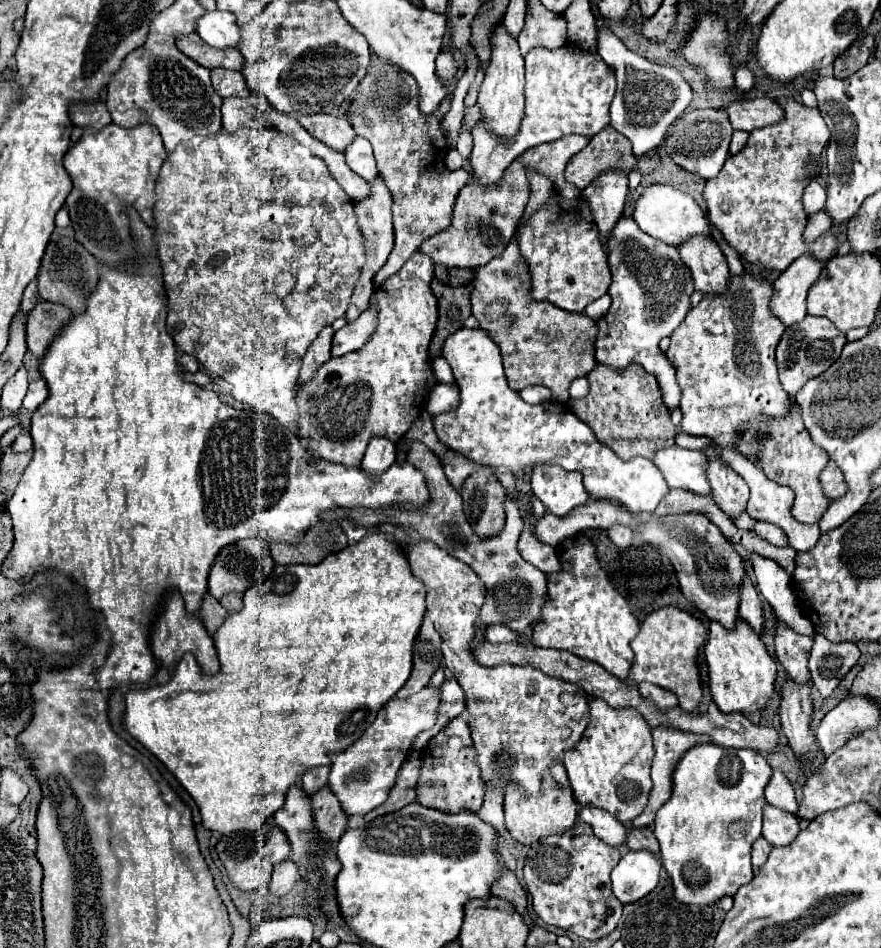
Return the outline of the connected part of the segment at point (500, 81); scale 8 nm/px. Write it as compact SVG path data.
M497 24L491 34L491 60L485 70L485 80L481 84L477 102L481 108L481 116L491 132L501 134L505 138L511 138L517 132L525 108L523 86L525 86L525 68L523 68L523 56L517 46L517 38L513 38L503 24Z

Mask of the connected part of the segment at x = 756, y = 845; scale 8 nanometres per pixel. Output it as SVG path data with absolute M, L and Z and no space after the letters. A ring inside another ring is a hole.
M763 836L753 842L751 858L753 858L753 866L755 866L755 868L759 868L759 866L765 862L765 858L769 856L769 850L771 850L771 844L769 844Z

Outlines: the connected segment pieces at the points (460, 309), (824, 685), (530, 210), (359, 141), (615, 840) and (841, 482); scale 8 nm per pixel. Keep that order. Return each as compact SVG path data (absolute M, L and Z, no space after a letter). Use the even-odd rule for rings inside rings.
M431 280L431 290L437 298L437 306L439 306L439 320L437 320L437 328L431 340L431 360L441 356L441 346L445 342L445 338L449 334L453 334L455 330L459 330L463 326L463 322L471 316L471 292L473 292L473 284L461 286L461 288L449 288L445 284L441 284L439 280Z
M815 634L809 656L811 680L821 698L829 698L841 678L855 666L861 652L855 642L829 642L823 634Z
M531 174L529 176L529 182L531 182L531 198L529 198L529 204L525 208L525 214L521 220L527 220L529 216L533 216L537 210L541 210L547 200L553 196L553 184L549 184L549 180L545 176L539 176L539 174Z
M357 136L353 140L353 144L349 146L349 150L345 150L345 158L347 158L349 168L353 172L357 172L359 176L363 176L367 182L373 182L377 178L377 166L375 166L373 148L365 138Z
M581 806L579 820L591 824L597 838L607 842L609 846L623 846L625 842L625 826L617 822L607 810L601 810L597 806Z
M829 460L821 472L821 490L823 490L825 498L829 498L829 500L837 500L837 498L845 496L849 490L845 476L841 474L841 470L837 470L837 464L833 460Z

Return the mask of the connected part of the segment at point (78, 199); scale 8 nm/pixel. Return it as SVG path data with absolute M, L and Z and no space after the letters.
M147 122L133 128L107 124L101 130L83 128L79 142L65 154L65 170L73 180L73 190L65 200L71 216L75 238L101 262L111 266L133 260L135 250L129 236L129 218L123 212L127 204L137 208L143 222L153 226L151 208L155 204L155 180L167 152L163 148L159 130Z

